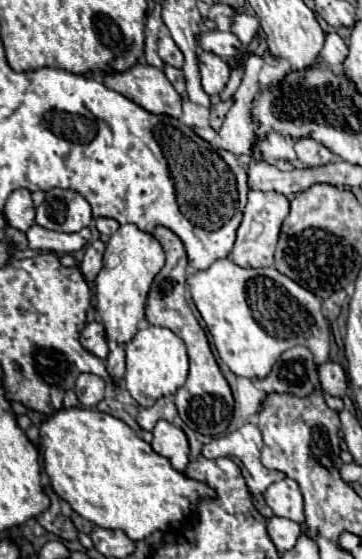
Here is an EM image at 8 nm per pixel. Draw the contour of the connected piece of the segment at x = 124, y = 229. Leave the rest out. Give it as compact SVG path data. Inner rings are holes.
M124 224L110 236L104 252L102 270L96 276L94 284L96 284L96 310L106 328L106 336L112 342L126 344L138 332L136 326L144 318L146 294L150 290L154 276L162 270L162 266L164 266L164 250L160 242L152 234L142 232L136 224Z

